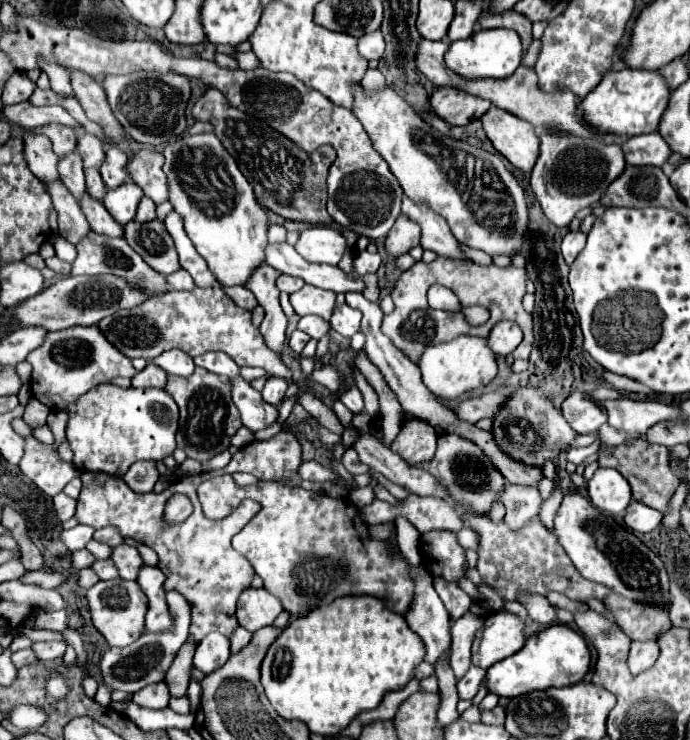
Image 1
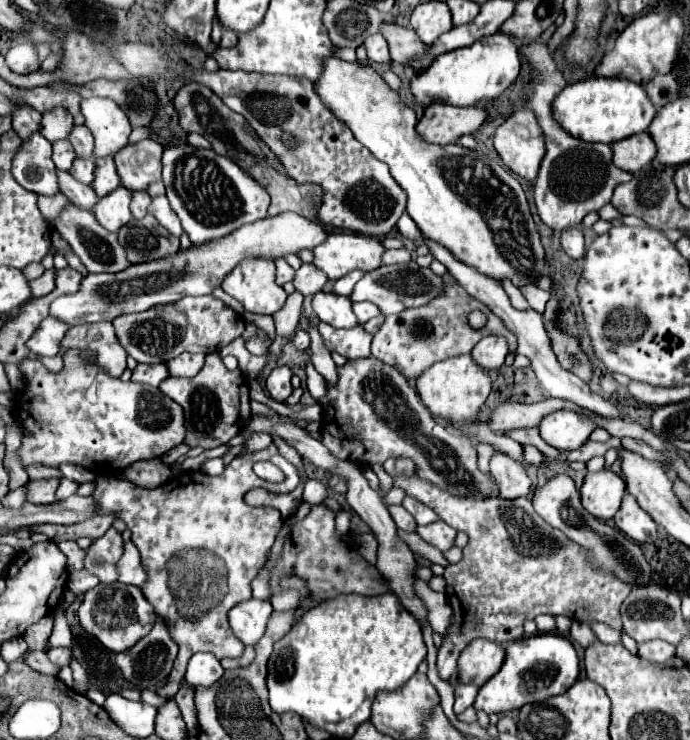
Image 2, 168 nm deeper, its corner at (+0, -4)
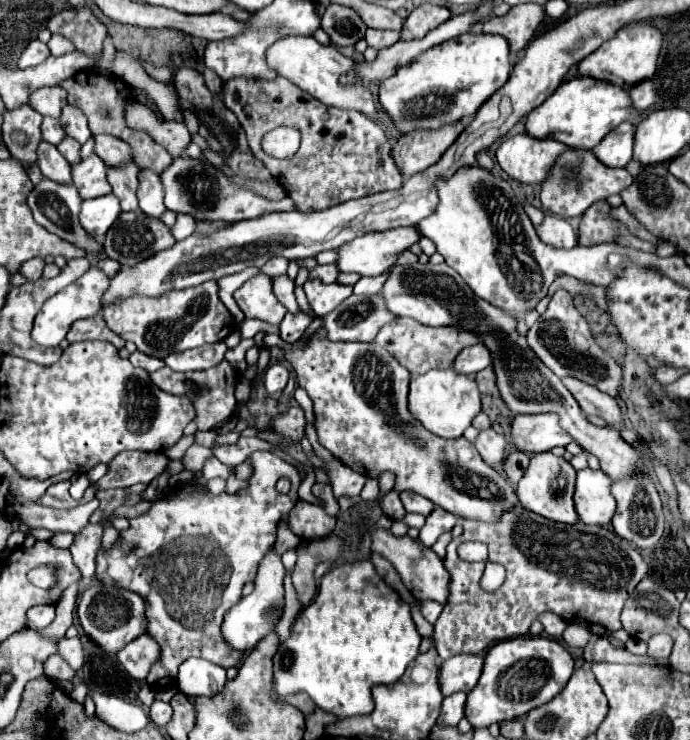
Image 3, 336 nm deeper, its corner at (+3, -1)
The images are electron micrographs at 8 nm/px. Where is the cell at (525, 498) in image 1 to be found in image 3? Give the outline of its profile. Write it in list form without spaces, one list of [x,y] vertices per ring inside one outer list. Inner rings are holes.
[[[493,428],[479,430],[479,436],[475,438],[475,448],[479,450],[479,454],[483,454],[483,460],[495,468],[499,468],[505,460],[505,446],[505,436],[497,434]]]

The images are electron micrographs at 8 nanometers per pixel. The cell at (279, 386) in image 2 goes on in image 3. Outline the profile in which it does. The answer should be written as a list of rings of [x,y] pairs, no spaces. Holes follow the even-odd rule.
[[[273,364],[265,370],[265,376],[263,376],[263,382],[265,382],[265,388],[269,394],[275,394],[275,392],[281,392],[285,388],[289,380],[289,372],[285,366],[281,364]]]

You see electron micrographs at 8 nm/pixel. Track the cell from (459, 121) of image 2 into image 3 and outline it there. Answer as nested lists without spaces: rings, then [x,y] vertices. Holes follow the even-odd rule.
[[[463,124],[443,126],[439,130],[413,130],[409,134],[399,136],[397,144],[391,150],[391,158],[395,158],[395,166],[403,176],[413,176],[419,170],[435,164],[443,152],[457,140],[463,132]]]

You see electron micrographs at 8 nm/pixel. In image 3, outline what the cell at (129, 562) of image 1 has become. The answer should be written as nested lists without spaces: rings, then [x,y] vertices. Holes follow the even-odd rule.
[[[87,524],[85,530],[81,530],[73,544],[71,544],[71,554],[75,564],[79,566],[81,574],[91,578],[95,576],[95,556],[101,548],[101,536],[103,536],[103,524]]]

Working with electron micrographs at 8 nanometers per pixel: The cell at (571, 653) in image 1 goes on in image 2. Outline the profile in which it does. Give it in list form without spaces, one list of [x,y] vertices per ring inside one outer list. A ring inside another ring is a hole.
[[[538,633],[532,637],[524,637],[506,645],[504,665],[494,677],[490,677],[490,681],[480,687],[474,709],[482,709],[486,713],[504,713],[520,709],[526,703],[544,701],[552,695],[564,693],[576,683],[578,675],[580,659],[570,639],[558,633]]]

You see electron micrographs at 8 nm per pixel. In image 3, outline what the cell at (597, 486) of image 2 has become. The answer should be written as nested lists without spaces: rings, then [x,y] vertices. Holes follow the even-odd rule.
[[[579,470],[577,472],[577,484],[575,484],[575,512],[579,514],[579,522],[583,524],[597,524],[597,526],[607,526],[615,514],[615,498],[611,496],[611,478],[605,476],[601,470]]]

